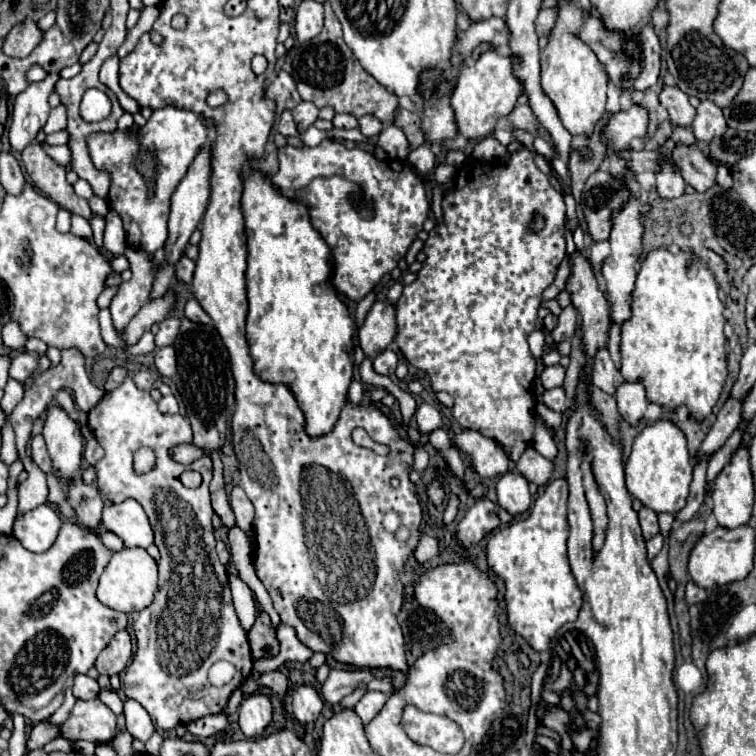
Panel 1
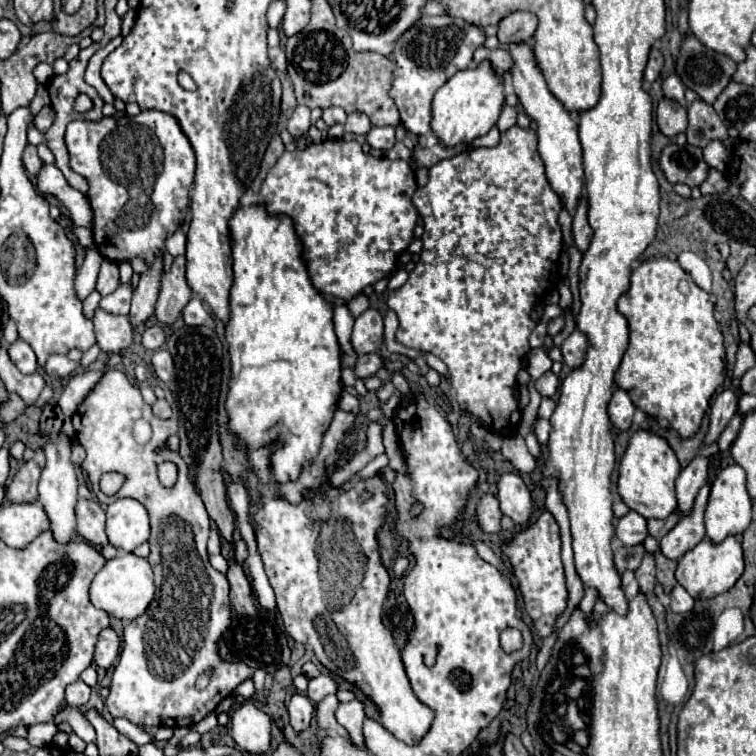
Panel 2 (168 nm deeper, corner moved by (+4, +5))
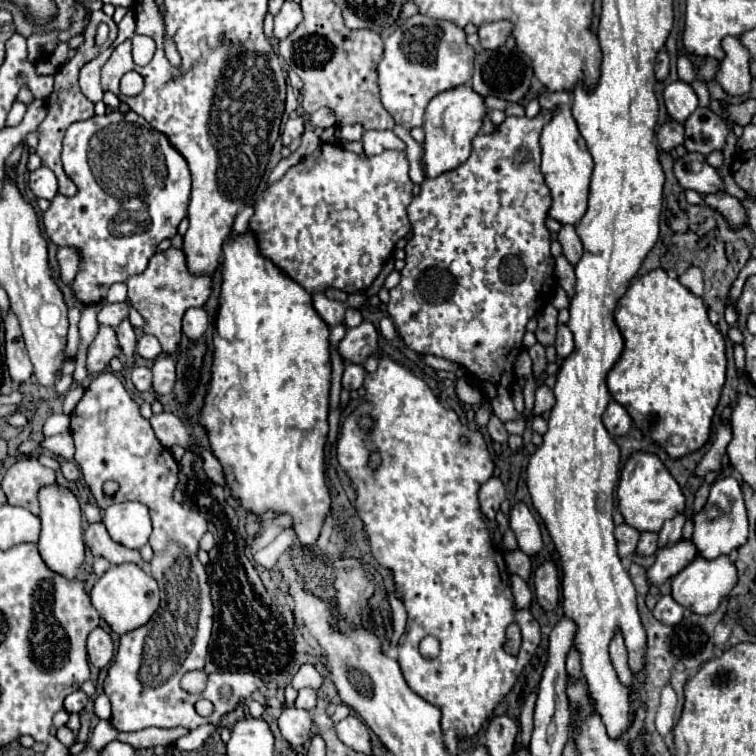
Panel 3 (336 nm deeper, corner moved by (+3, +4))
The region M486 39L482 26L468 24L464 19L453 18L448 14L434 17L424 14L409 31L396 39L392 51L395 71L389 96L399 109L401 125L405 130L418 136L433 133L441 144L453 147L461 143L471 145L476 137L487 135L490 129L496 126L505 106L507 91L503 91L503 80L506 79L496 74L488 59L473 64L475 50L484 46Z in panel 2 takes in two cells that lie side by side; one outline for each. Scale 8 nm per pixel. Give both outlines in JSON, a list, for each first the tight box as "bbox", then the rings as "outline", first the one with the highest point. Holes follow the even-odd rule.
[{"bbox":[389,14,487,136],"outline":[[[424,14],[409,31],[396,39],[392,60],[395,71],[389,96],[399,109],[401,125],[418,136],[433,133],[431,129],[432,102],[437,89],[457,71],[473,65],[474,52],[484,46],[487,39],[482,26],[468,24],[464,19],[448,14],[434,16]]]},{"bbox":[431,59,507,147],"outline":[[[488,59],[470,65],[468,69],[457,71],[453,77],[437,89],[432,102],[431,129],[441,144],[453,147],[465,143],[471,145],[476,137],[487,135],[496,126],[507,91],[503,91],[503,80],[496,74]]]}]

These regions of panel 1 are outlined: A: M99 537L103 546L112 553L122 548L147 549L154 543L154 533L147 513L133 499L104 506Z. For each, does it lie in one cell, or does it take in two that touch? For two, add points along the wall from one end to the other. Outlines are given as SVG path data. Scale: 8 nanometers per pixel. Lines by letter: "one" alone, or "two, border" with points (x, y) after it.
A: two, border (102, 530), (112, 531), (122, 541), (124, 547)

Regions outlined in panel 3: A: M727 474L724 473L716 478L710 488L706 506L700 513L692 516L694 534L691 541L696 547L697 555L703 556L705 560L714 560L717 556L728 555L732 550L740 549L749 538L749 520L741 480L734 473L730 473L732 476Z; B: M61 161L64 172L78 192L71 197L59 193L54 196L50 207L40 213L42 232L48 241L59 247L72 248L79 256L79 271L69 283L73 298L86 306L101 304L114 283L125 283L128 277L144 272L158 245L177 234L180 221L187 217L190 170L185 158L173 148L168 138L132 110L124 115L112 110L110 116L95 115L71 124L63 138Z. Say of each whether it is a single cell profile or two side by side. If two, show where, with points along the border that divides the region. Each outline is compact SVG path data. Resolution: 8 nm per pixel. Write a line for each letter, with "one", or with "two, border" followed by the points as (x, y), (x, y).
A: one
B: one

